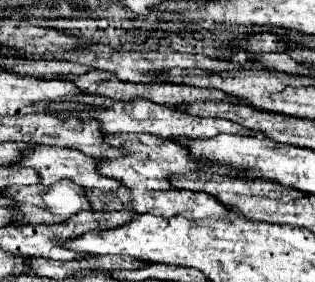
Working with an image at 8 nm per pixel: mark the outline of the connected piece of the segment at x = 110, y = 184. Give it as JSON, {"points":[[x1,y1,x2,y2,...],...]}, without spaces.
{"points":[[30,147,18,165,32,167,40,173,42,185,52,185,62,179,70,179,86,189,114,191,122,187,120,181,100,175,100,159,88,157,78,149,52,149,52,147]]}

